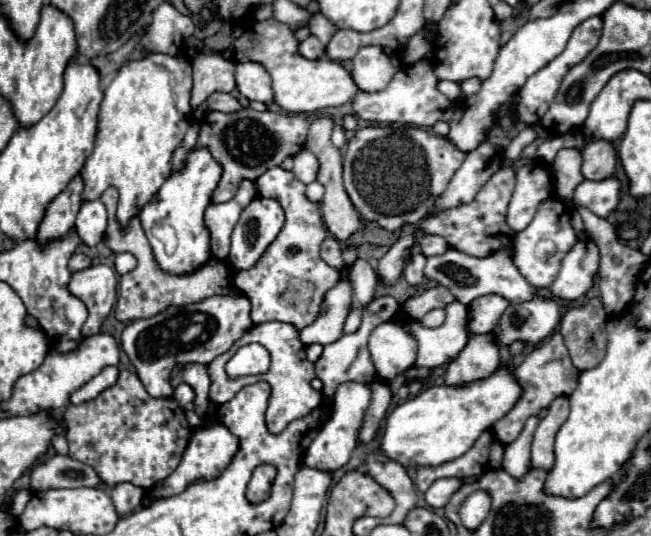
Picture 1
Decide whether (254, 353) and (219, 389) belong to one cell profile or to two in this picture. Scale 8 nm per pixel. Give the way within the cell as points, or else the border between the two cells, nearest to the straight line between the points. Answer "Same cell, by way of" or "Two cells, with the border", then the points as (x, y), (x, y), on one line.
Two cells, with the border (231, 379), (228, 378), (225, 371), (226, 362), (238, 351), (238, 348), (245, 346), (245, 344)

